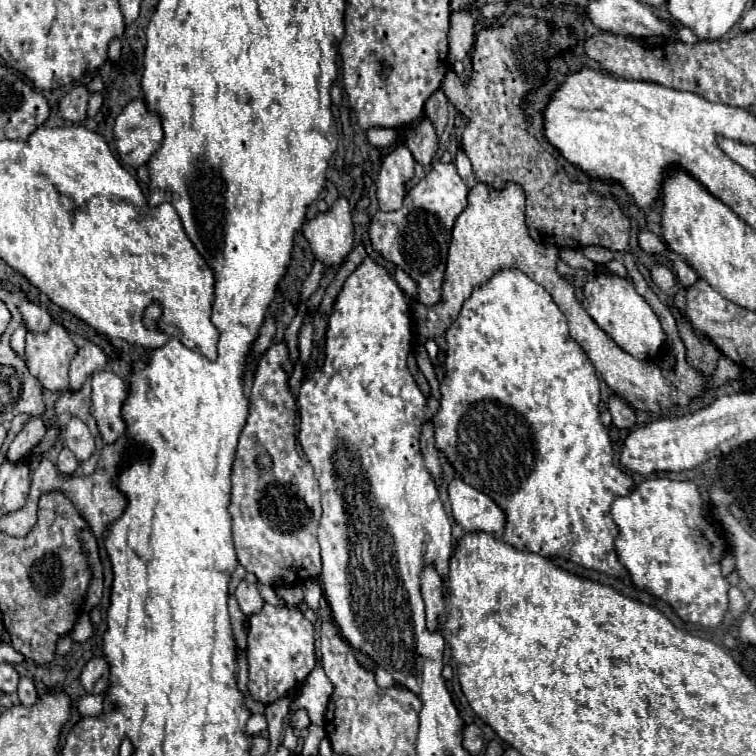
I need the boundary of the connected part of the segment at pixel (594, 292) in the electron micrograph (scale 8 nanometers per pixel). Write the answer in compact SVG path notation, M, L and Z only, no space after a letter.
M599 274L585 284L583 292L583 308L597 322L597 326L605 330L627 354L637 360L649 360L651 356L655 356L653 352L661 352L665 344L665 332L661 328L661 322L651 310L651 306L635 292L631 280Z

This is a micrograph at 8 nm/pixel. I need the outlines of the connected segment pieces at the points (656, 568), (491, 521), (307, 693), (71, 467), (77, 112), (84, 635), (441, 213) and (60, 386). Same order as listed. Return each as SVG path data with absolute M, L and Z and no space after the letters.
M667 478L645 480L629 496L617 498L611 508L611 516L619 526L615 552L631 574L633 586L667 602L681 620L709 628L723 620L727 610L725 592L731 584L737 584L737 572L723 578L719 568L725 550L723 532L703 512L707 508L693 482Z
M457 478L449 484L449 500L453 506L453 518L463 530L487 532L493 536L503 534L505 512L487 494Z
M317 660L315 670L307 676L307 680L303 684L301 696L291 702L291 712L303 708L303 710L307 710L313 724L323 726L323 714L325 714L331 692L333 692L333 686L327 680L327 676L325 676L325 672Z
M63 448L57 458L57 468L61 474L73 474L79 468L79 460L73 456L69 448Z
M83 84L75 86L69 94L63 96L63 100L61 100L61 104L59 104L59 114L61 114L61 118L71 120L71 122L81 122L81 120L85 120L87 100L89 100L89 90L87 90L87 86L83 86Z
M83 612L83 614L79 616L79 622L75 624L75 628L73 628L73 632L71 632L71 638L73 638L75 642L85 642L91 634L93 634L91 618L89 618L87 612Z
M433 162L427 174L421 178L417 186L413 186L403 202L403 208L397 212L375 212L369 224L369 238L371 246L375 252L379 252L385 260L393 262L397 268L407 272L413 282L417 284L417 300L425 306L435 306L441 300L441 284L443 284L443 274L445 274L445 264L447 264L447 250L451 242L451 230L457 220L457 216L465 210L467 206L467 186L457 174L457 168L453 162L443 164L443 162Z
M57 322L47 332L27 332L27 368L47 390L59 392L69 388L67 368L75 352L77 346Z

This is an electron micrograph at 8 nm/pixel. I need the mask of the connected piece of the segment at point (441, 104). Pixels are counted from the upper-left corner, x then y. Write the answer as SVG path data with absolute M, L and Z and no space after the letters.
M441 90L433 92L429 102L425 104L425 116L433 122L433 126L435 126L439 136L443 134L443 128L447 124L447 104L449 104L447 96Z

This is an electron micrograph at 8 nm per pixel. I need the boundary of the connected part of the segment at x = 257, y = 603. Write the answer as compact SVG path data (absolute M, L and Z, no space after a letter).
M241 580L239 586L235 588L235 598L239 602L239 608L243 610L245 616L251 616L251 614L257 614L261 612L265 600L261 598L259 590L255 584L249 584L247 580Z

